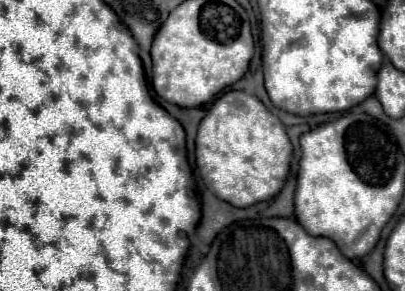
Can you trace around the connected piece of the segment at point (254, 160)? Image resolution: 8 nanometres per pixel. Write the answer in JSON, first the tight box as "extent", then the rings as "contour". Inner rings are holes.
{"extent":[195,91,293,207],"contour":[[[227,91],[213,103],[213,107],[199,123],[195,143],[197,143],[197,167],[205,187],[233,207],[251,207],[257,201],[267,201],[275,197],[289,175],[293,147],[285,133],[283,123],[279,121],[279,117],[267,111],[267,107],[257,97],[247,95],[245,91]]]}

